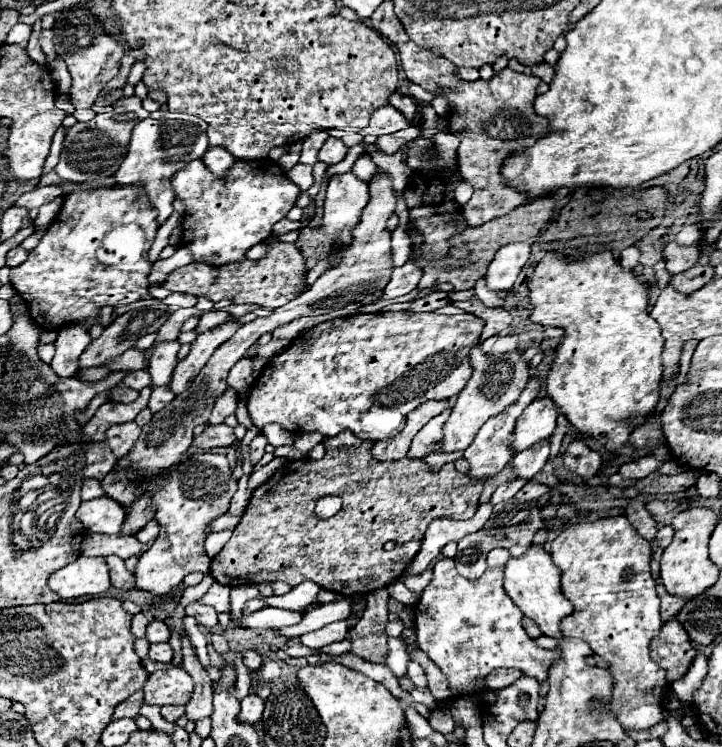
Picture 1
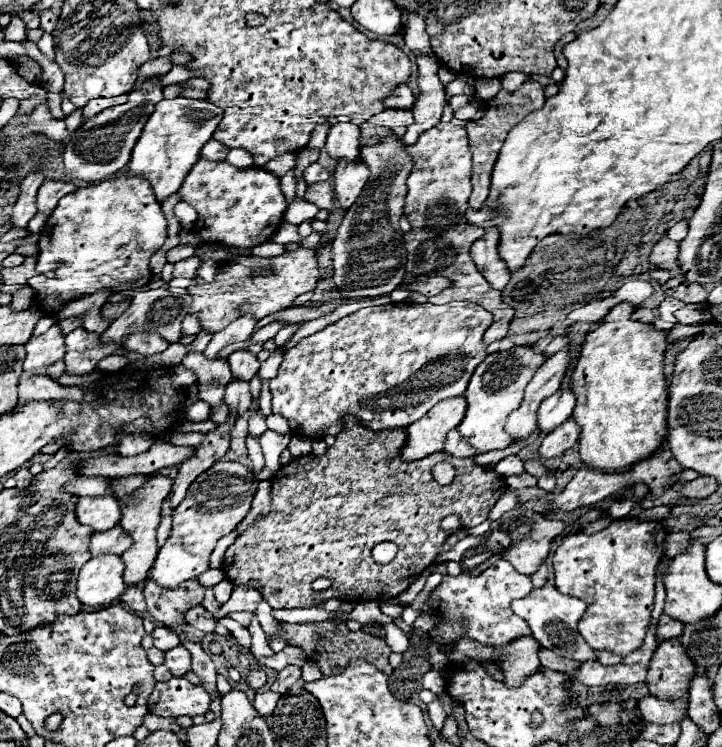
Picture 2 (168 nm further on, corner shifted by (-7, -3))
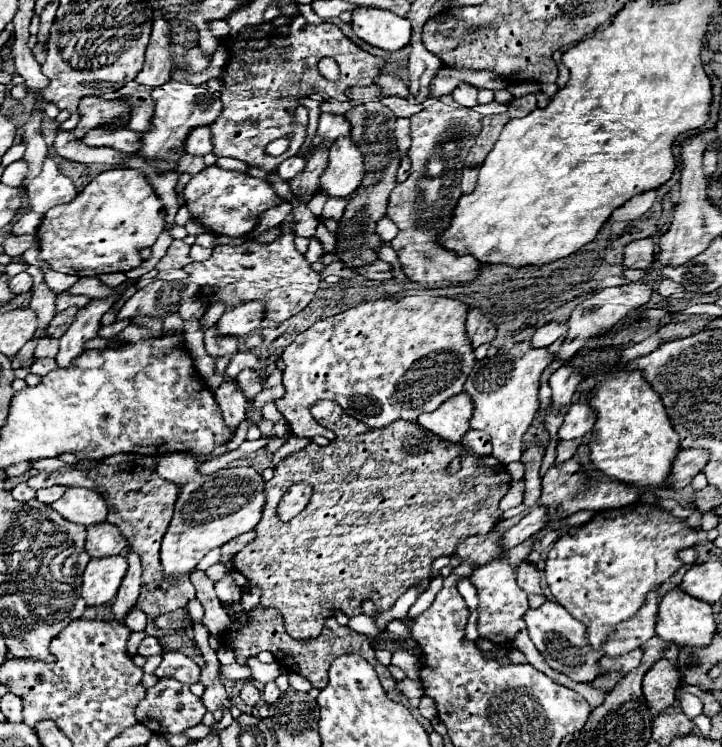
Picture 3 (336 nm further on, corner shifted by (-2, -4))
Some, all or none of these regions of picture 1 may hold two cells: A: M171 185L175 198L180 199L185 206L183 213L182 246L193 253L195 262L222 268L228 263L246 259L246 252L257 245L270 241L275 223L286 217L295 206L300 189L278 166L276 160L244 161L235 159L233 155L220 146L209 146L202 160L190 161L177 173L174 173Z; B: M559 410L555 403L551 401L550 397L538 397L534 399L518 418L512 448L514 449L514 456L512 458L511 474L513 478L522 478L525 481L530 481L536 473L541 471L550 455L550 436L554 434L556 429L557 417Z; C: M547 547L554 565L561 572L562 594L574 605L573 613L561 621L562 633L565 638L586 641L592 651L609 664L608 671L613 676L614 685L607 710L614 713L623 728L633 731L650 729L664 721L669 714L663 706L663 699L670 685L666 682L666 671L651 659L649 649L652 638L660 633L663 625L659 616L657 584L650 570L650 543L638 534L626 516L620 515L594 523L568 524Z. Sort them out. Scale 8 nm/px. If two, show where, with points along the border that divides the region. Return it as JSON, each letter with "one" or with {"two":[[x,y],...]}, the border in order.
{"A":{"two":[[235,159],[221,175],[215,174],[200,160]]},"B":{"two":[[549,438],[544,438],[527,448],[515,452]]},"C":"one"}

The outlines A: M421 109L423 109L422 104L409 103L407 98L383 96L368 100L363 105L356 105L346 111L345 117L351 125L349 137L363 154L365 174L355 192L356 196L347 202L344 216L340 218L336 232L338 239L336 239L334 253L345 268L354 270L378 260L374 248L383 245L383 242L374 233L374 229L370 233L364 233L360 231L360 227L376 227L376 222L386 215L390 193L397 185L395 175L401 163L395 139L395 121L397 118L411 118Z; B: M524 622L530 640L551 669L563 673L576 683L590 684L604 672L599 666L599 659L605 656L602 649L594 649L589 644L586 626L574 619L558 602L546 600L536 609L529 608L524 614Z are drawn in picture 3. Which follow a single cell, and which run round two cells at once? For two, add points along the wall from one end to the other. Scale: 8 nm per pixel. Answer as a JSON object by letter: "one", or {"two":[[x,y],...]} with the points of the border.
{"A":{"two":[[381,97],[381,102],[392,111],[396,118]]},"B":"one"}

